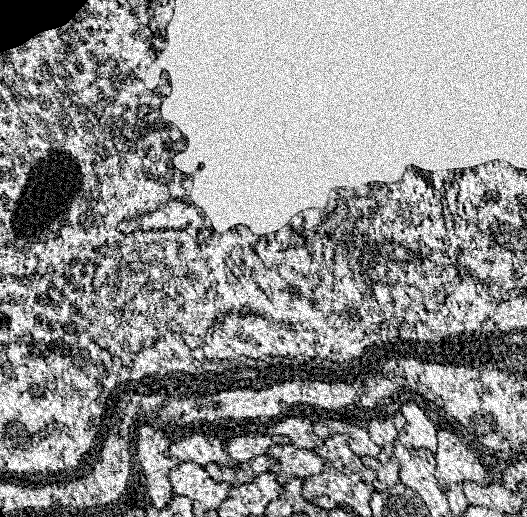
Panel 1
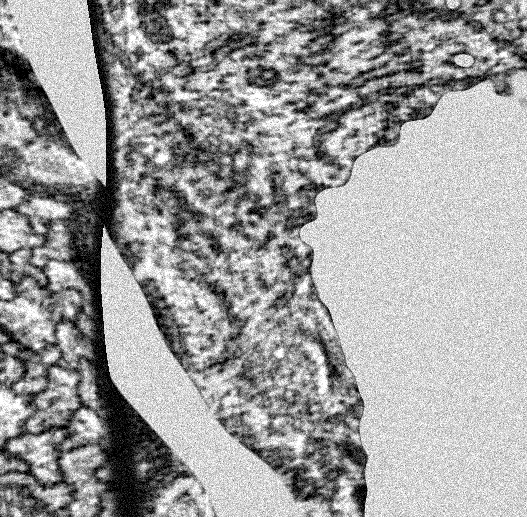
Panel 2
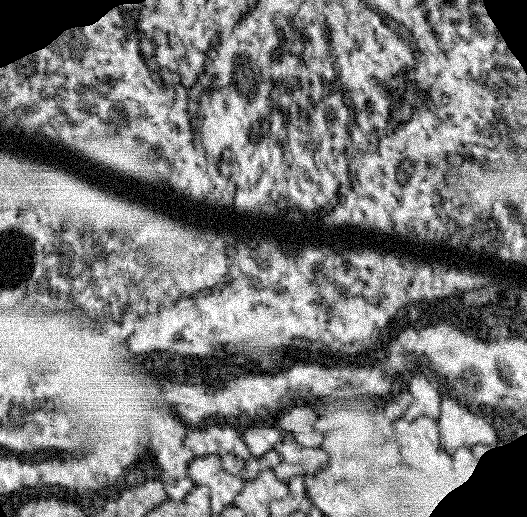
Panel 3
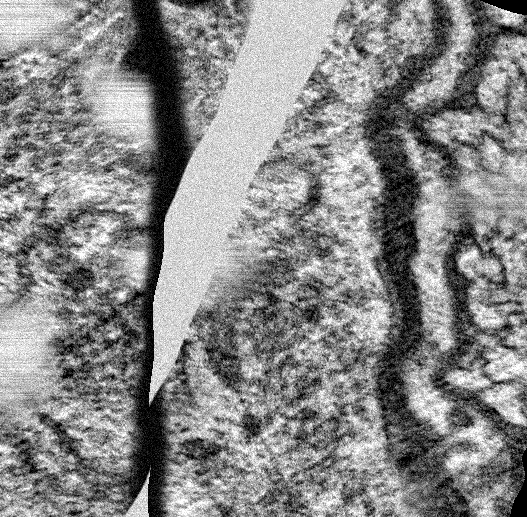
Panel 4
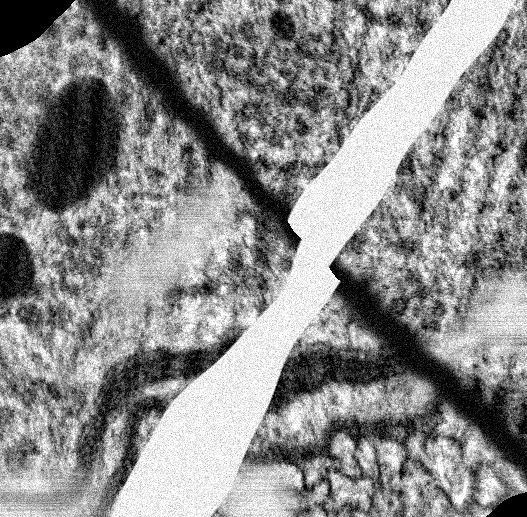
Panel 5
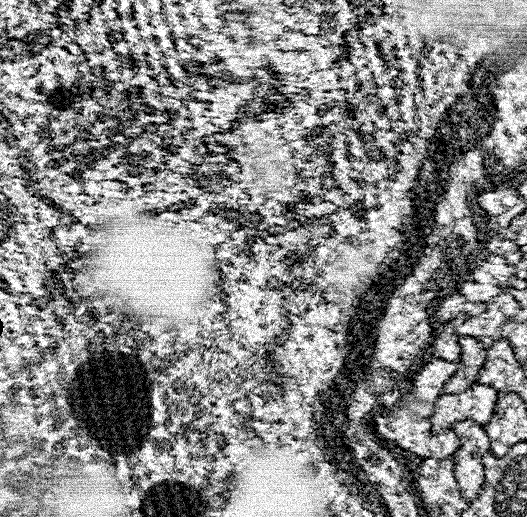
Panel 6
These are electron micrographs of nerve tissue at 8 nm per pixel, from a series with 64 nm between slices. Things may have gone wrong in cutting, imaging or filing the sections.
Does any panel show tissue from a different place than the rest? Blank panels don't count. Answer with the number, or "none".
none

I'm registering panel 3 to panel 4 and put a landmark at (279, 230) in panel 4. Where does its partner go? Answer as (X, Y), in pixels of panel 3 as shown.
(249, 259)

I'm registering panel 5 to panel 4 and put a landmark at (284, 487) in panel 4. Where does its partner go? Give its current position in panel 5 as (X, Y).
(472, 266)

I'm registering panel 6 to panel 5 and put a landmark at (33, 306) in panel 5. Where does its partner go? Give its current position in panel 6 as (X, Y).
(217, 494)

